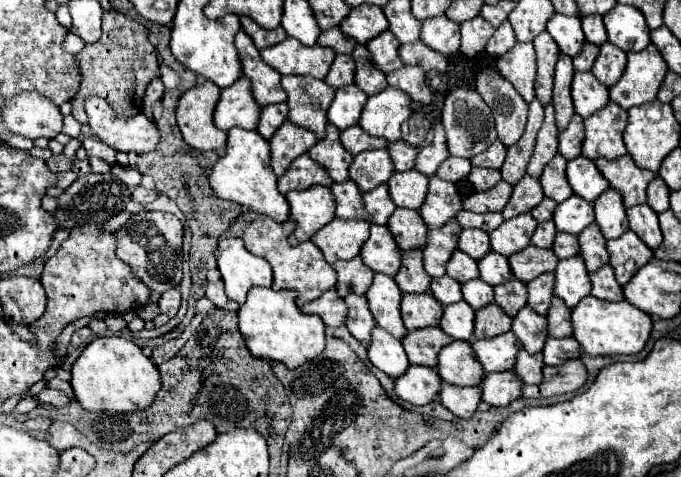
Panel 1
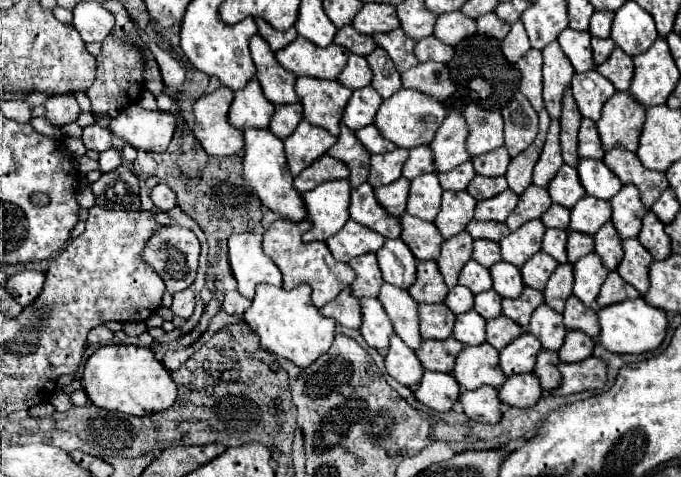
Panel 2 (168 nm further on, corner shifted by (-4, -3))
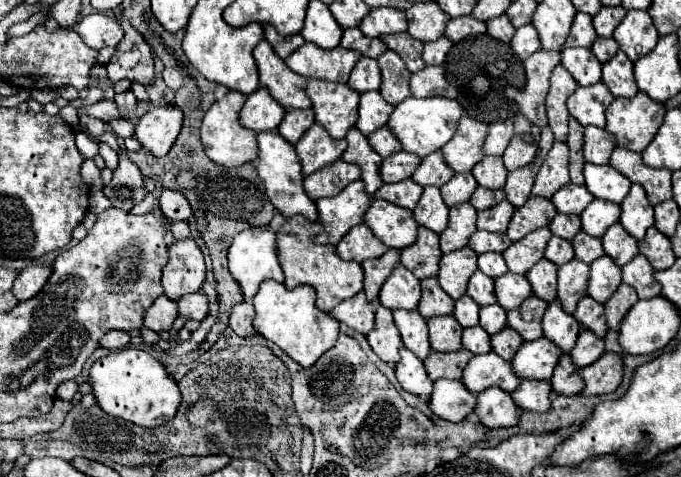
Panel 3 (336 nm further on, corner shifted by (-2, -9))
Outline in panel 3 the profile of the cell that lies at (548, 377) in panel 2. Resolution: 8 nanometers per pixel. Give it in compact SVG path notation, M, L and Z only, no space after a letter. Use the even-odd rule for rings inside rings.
M567 353L559 359L553 371L553 377L551 377L551 385L553 385L553 391L559 395L579 395L581 393L583 379L579 377L579 367L573 365Z

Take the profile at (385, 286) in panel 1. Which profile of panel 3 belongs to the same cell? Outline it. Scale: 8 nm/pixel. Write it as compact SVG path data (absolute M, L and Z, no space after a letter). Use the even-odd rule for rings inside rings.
M395 309L393 317L403 337L403 345L409 351L413 351L421 361L425 361L427 355L431 353L427 337L427 321L419 315L419 311L407 311L407 309Z

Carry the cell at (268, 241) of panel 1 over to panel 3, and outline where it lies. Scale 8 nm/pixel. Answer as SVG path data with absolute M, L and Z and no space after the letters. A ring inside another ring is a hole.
M301 215L287 219L277 231L279 245L279 261L285 271L285 287L293 289L297 285L311 285L317 291L317 307L321 311L329 311L343 299L349 299L363 291L363 269L355 261L343 261L333 245L315 243L315 235L323 231L321 221L307 221Z

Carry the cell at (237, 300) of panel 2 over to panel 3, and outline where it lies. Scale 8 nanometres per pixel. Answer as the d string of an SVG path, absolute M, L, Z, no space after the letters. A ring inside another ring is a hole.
M243 301L239 305L233 307L231 319L229 319L229 327L239 335L239 337L251 337L255 335L255 327L253 327L253 319L255 319L255 309L251 303Z

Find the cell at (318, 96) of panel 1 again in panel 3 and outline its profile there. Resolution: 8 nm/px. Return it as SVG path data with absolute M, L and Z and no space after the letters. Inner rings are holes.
M309 79L307 95L313 101L315 121L323 125L331 137L343 139L357 121L359 93L347 83Z

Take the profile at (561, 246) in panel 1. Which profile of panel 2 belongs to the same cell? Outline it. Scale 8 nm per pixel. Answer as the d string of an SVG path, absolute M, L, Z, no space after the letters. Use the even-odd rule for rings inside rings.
M569 231L569 239L567 239L567 257L569 257L569 263L575 263L577 259L581 259L587 253L591 253L593 249L595 249L593 247L593 237L589 237L585 233Z

